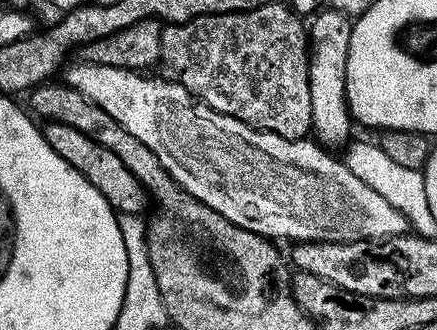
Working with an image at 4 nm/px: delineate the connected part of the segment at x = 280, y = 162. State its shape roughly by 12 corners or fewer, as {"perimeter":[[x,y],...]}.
{"perimeter":[[76,61],[186,193],[273,241],[389,239],[408,219],[308,137]]}

